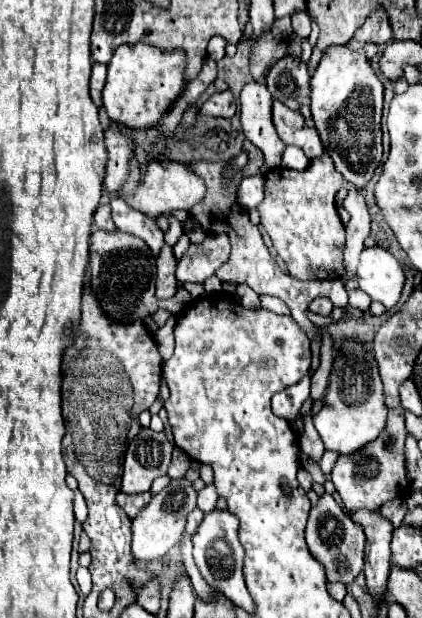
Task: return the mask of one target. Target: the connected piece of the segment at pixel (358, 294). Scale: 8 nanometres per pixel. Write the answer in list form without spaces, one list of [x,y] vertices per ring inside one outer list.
[[[353,290],[353,292],[349,292],[349,304],[365,312],[371,304],[371,298],[363,290]]]

